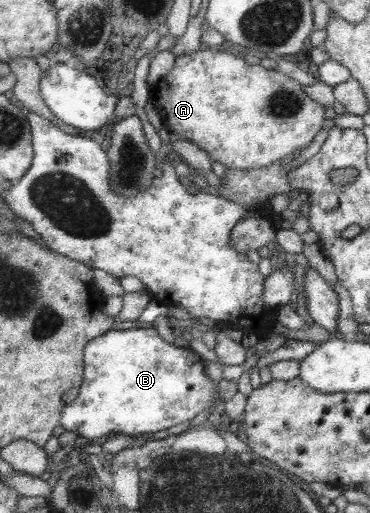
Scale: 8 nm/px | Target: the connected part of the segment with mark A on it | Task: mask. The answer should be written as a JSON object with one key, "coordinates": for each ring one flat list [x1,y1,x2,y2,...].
{"coordinates":[[196,49,190,54,183,54,175,57,172,68,155,82,154,85,147,87,150,94,150,101,153,103,154,110,158,113,162,124,165,128,183,138,188,142,191,142,194,146,197,146,200,150,205,150,208,158,211,161,218,162,218,164,224,164,226,168,236,168,238,170,250,170,280,162,291,154,295,154,298,150,303,150,304,146,310,144,310,140,314,138,314,134,322,128,324,122,324,107,322,105,312,101,305,93,305,89,302,85,290,79,290,77,280,73,278,71,272,72,272,69,264,69,262,66,248,65,244,62,243,58,238,56,230,56,226,52,220,52,220,50,200,50]]}

